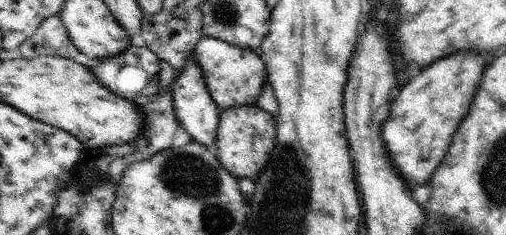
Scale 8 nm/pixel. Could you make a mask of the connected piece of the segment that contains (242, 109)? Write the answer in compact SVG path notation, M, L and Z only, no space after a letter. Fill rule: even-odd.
M257 104L233 107L221 112L217 131L218 161L237 179L250 178L254 182L271 160L276 142L274 116Z

